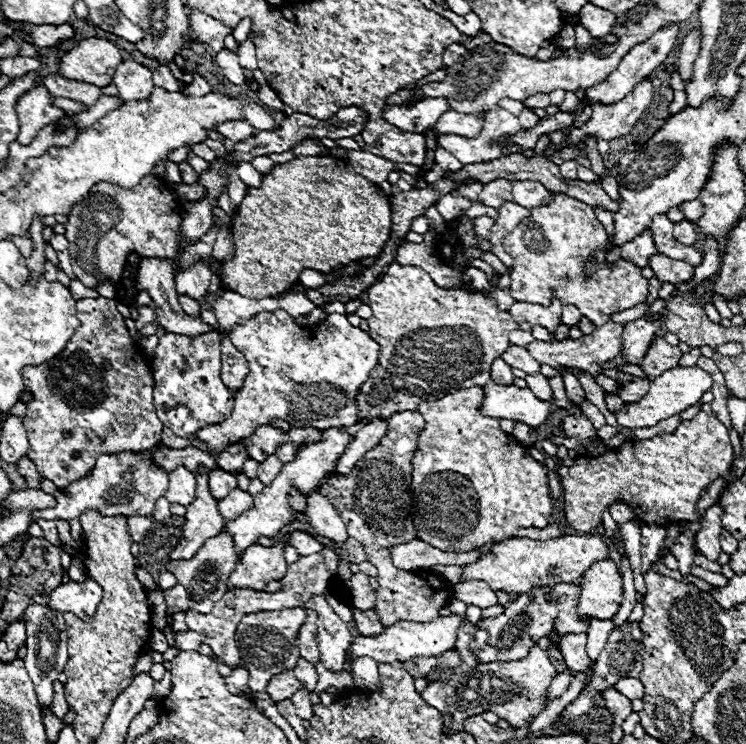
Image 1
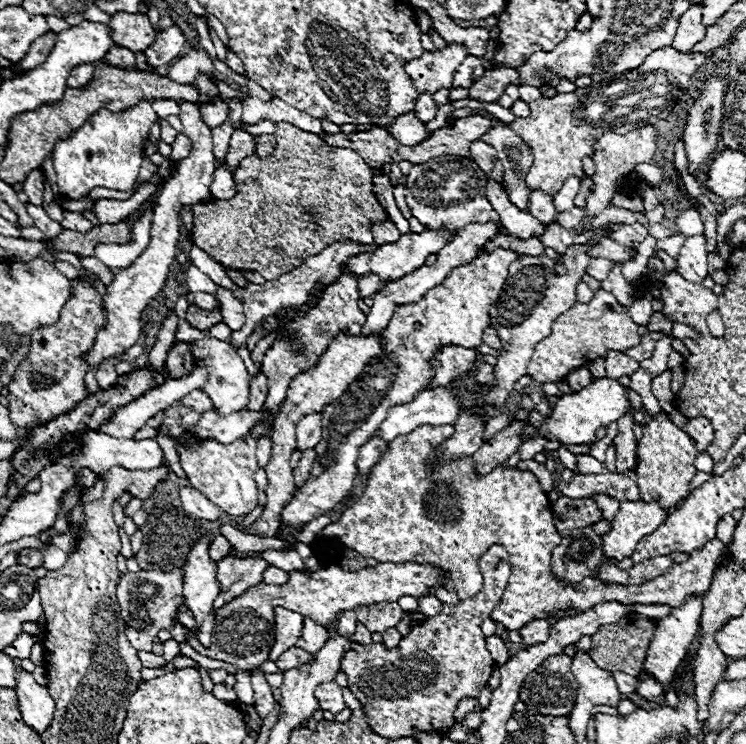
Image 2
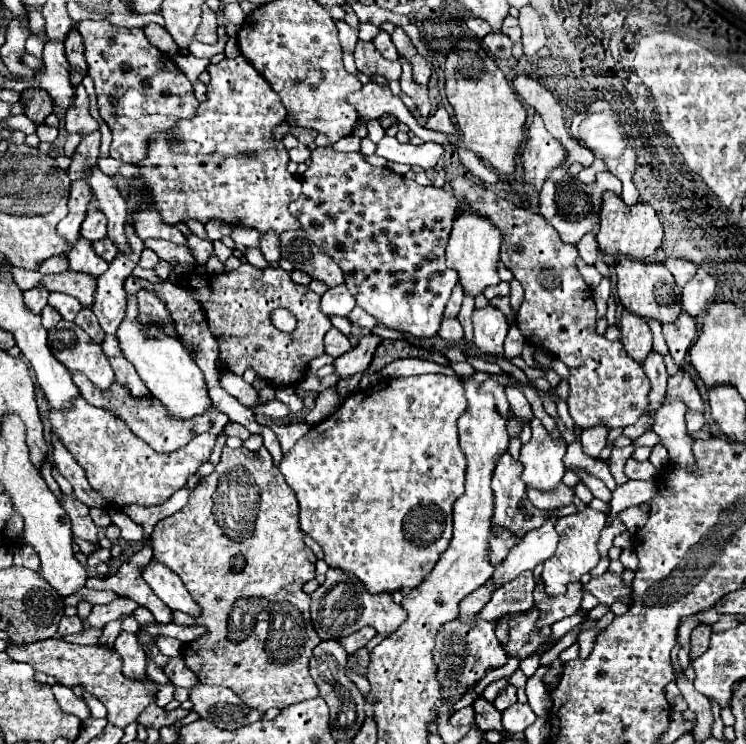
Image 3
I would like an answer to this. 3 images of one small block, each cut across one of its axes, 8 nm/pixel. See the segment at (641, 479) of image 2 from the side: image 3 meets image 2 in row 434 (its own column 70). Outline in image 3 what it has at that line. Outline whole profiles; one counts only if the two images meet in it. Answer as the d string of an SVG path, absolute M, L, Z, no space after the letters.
M50 638L26 646L8 646L6 654L16 662L26 662L34 670L54 676L56 682L62 686L68 688L82 686L86 692L90 692L106 706L108 722L118 728L126 728L128 724L134 724L136 718L144 712L144 708L152 704L158 694L158 686L148 676L142 680L126 678L122 674L120 654L106 646L80 646L80 644L70 644L62 638Z

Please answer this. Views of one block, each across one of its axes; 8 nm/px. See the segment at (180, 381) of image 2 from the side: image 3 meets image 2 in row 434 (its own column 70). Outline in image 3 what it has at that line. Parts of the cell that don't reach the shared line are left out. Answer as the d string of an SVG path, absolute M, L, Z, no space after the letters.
M76 86L76 104L66 112L66 130L70 134L78 132L82 136L90 134L92 130L98 130L98 122L90 116L90 98L84 90L84 86Z

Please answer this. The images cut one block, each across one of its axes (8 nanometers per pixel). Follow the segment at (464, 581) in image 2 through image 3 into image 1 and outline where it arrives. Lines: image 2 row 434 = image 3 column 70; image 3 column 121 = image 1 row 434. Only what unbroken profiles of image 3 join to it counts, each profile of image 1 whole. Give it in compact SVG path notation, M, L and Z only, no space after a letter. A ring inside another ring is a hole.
M472 386L446 394L434 402L420 402L418 414L424 418L424 430L418 436L416 454L412 458L412 504L416 508L414 524L416 538L442 548L444 552L470 552L488 542L502 542L514 538L518 528L544 528L552 516L552 496L548 488L546 466L528 456L528 450L512 436L500 430L496 418L482 416L478 404L482 402L482 386ZM436 472L458 472L468 480L432 478Z

